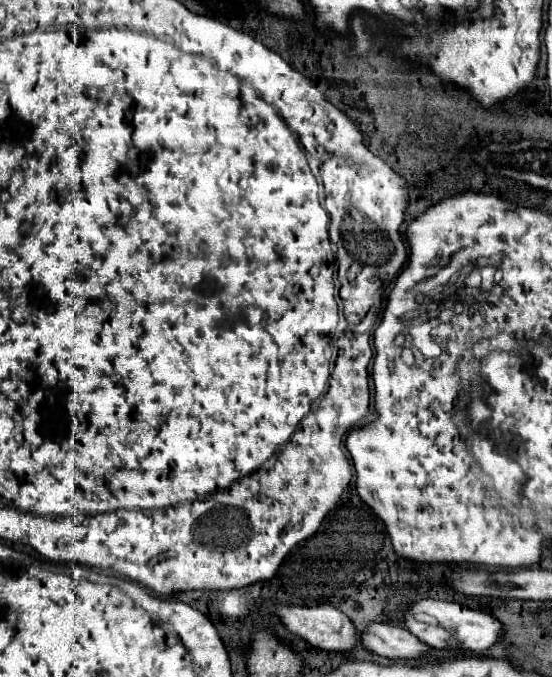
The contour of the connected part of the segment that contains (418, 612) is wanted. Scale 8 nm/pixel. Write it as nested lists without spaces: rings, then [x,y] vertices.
[[[423,599],[411,607],[411,611],[405,615],[405,625],[413,635],[417,635],[423,643],[435,649],[453,649],[453,651],[471,651],[471,653],[483,653],[489,647],[495,645],[495,641],[501,641],[503,637],[503,625],[481,611],[463,607],[459,603],[449,601],[433,601]]]

